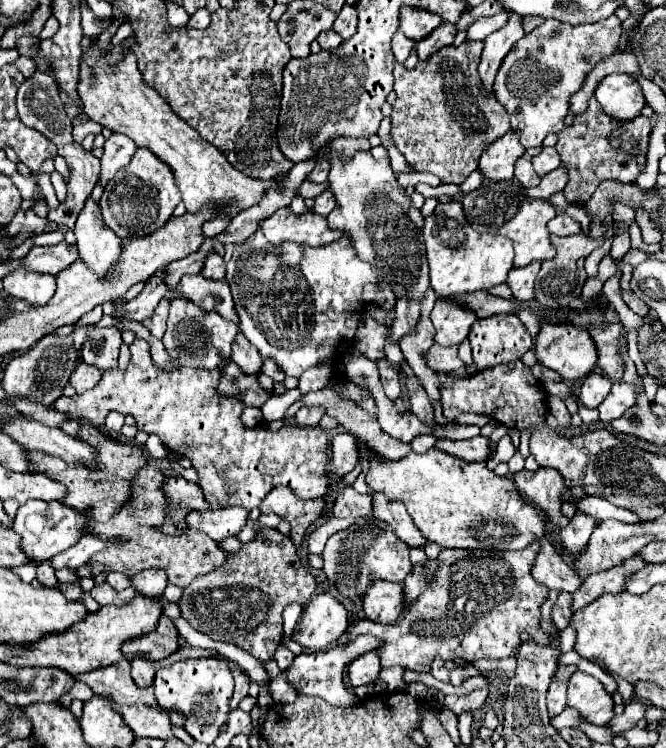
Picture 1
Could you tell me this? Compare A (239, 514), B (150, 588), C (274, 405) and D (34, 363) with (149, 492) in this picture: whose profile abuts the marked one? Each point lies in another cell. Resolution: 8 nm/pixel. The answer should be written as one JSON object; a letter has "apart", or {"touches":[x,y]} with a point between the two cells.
{"A":{"touches":[203,533]},"B":{"touches":[153,567]},"C":"apart","D":"apart"}

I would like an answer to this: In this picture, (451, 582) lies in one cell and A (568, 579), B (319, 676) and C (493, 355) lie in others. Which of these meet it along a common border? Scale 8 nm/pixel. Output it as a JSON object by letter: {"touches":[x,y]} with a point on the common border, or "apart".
{"A":{"touches":[532,566]},"B":{"touches":[371,634]},"C":"apart"}

